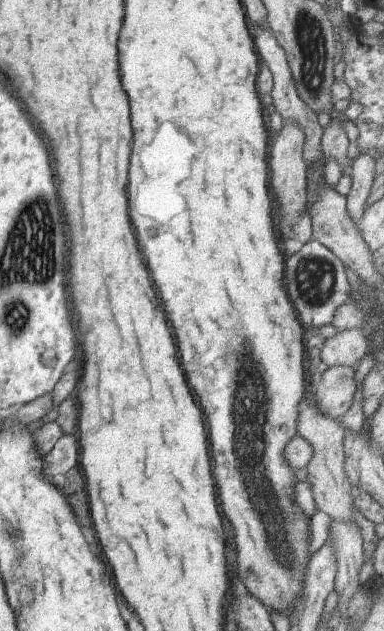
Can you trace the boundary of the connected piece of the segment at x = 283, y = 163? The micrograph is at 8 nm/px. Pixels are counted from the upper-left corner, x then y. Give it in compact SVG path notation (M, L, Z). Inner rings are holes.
M289 121L281 127L281 131L273 137L271 145L271 184L276 197L275 205L278 207L277 213L281 215L280 227L284 243L291 239L299 241L301 245L312 239L312 219L311 209L307 205L307 163L303 159L303 143L305 143L305 133L303 127L299 127L295 121Z

